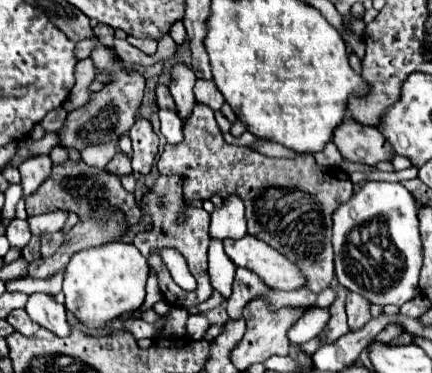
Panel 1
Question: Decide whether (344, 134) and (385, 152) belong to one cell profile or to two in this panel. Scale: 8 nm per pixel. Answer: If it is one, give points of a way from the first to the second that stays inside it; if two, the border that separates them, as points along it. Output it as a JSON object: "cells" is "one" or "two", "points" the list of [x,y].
{"cells":"one","points":[[363,142]]}

